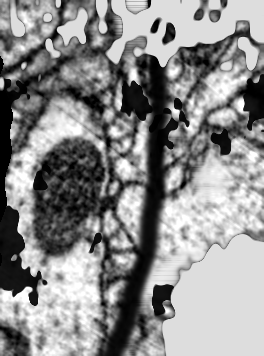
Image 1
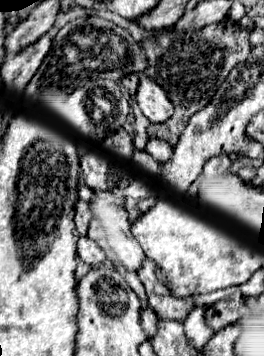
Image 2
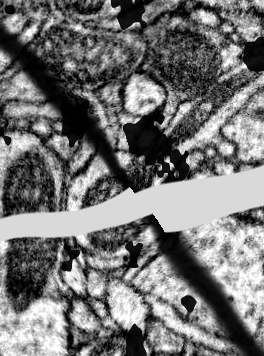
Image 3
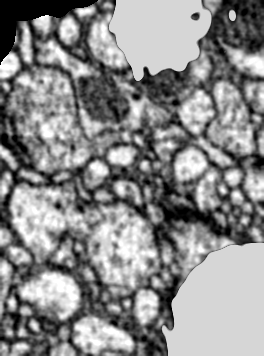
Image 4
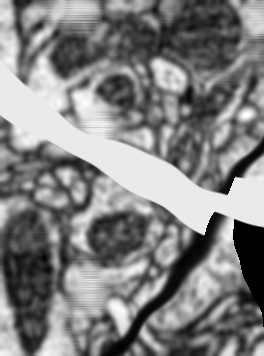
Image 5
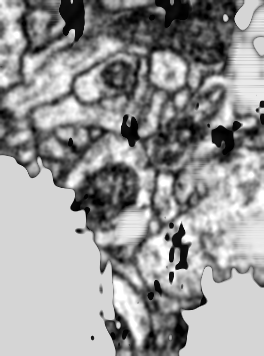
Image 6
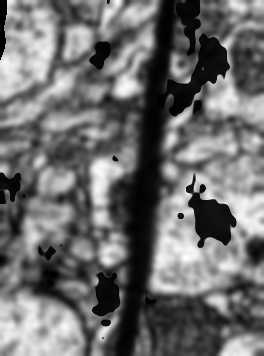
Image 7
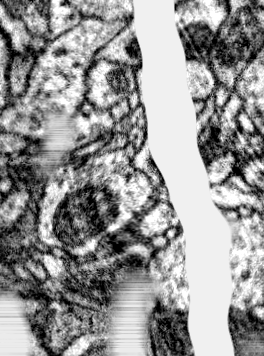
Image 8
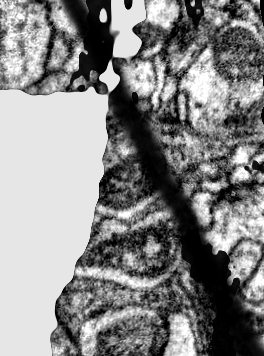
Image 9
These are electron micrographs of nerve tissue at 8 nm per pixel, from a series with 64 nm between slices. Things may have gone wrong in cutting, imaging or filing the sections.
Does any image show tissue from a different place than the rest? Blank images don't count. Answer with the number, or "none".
4

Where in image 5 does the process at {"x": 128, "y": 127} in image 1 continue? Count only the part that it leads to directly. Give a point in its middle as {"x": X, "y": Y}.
{"x": 55, "y": 198}

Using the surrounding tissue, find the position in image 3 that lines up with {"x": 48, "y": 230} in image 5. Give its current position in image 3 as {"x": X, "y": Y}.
{"x": 49, "y": 190}

